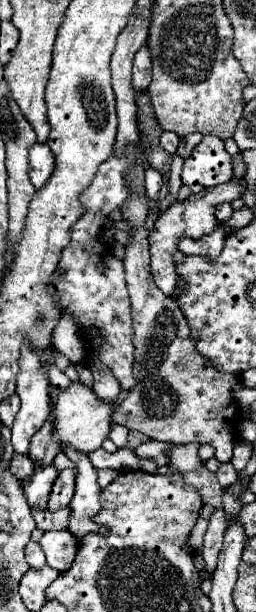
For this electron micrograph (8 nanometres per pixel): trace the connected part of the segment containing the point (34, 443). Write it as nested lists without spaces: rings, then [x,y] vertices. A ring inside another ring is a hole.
[[[52,415],[48,417],[48,421],[44,423],[44,427],[30,439],[30,459],[40,465],[40,467],[48,467],[52,465],[52,459],[56,457],[56,453],[60,451],[60,447],[56,447],[56,443],[52,443]]]

